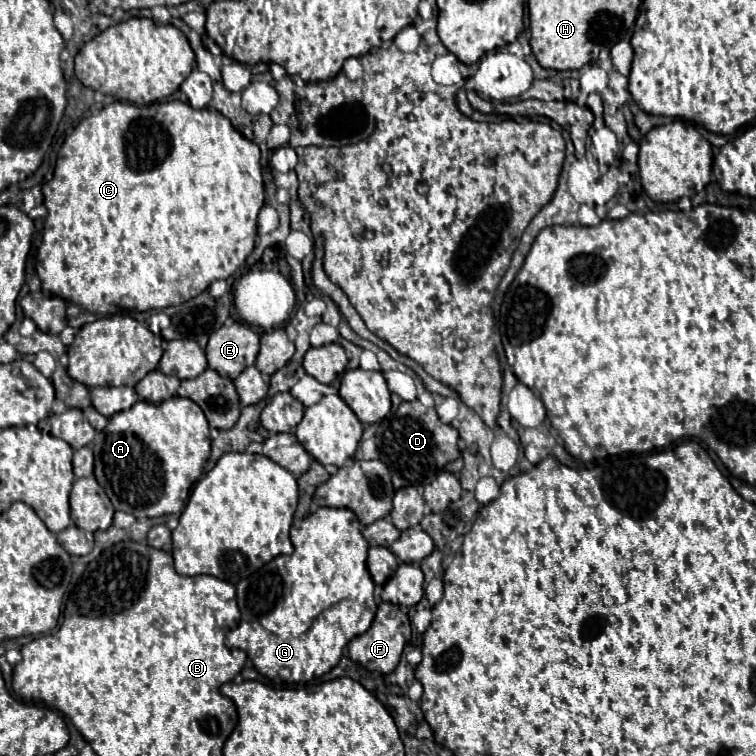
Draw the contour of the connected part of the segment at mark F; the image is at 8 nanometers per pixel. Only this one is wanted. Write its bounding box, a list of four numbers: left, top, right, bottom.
[348,603,411,673]

